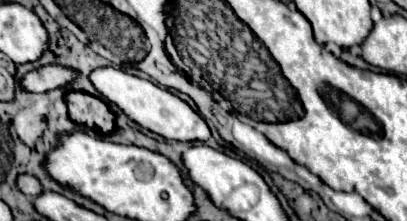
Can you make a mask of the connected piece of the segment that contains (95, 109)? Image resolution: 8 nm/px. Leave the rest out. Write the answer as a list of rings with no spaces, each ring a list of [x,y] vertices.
[[[68,91],[64,95],[64,101],[68,105],[68,115],[74,123],[92,131],[114,133],[116,115],[108,109],[108,105],[100,97],[80,91]]]

